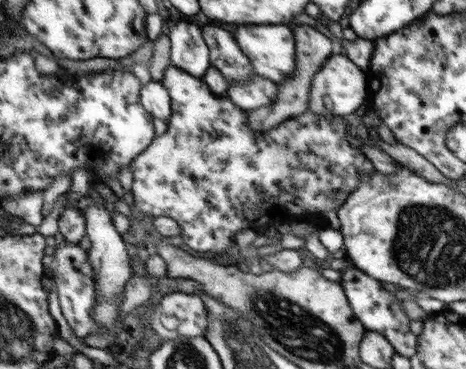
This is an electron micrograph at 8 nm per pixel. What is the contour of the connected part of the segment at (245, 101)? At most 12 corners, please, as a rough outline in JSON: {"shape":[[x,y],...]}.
{"shape":[[255,73],[245,84],[228,84],[228,98],[241,110],[271,104],[275,82]]}

